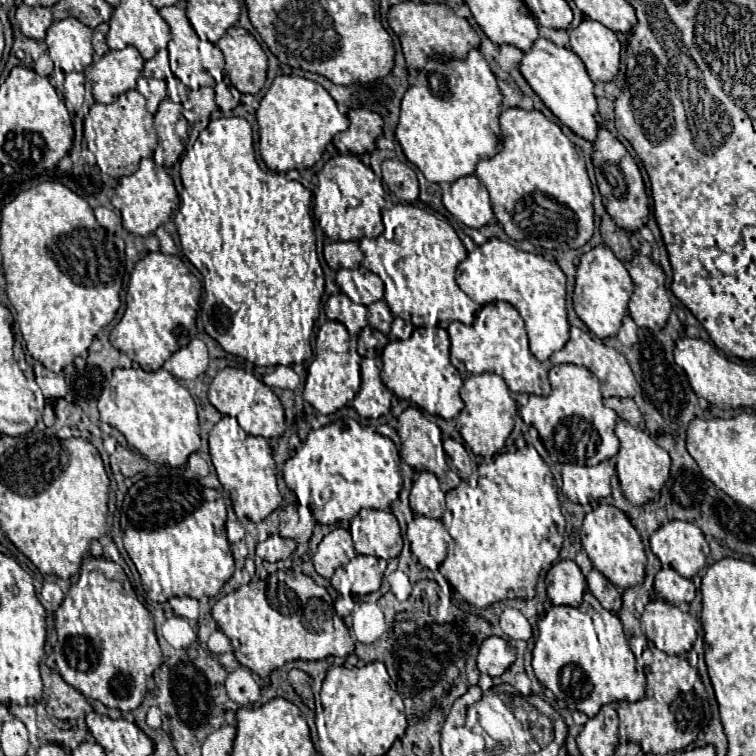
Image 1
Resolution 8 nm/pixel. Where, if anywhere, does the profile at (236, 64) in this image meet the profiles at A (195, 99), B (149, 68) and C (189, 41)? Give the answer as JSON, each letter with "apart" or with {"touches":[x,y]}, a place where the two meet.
{"A":"apart","B":"apart","C":{"touches":[221,53]}}

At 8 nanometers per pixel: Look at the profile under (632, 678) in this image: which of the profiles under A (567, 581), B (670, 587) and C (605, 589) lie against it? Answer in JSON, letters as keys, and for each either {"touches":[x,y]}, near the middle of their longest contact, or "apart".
{"A":{"touches":[570,605]},"B":"apart","C":{"touches":[599,602]}}

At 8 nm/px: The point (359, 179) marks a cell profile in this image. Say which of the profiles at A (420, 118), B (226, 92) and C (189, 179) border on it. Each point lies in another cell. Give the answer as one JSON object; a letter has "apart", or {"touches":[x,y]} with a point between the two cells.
{"A":"apart","B":"apart","C":{"touches":[312,204]}}

